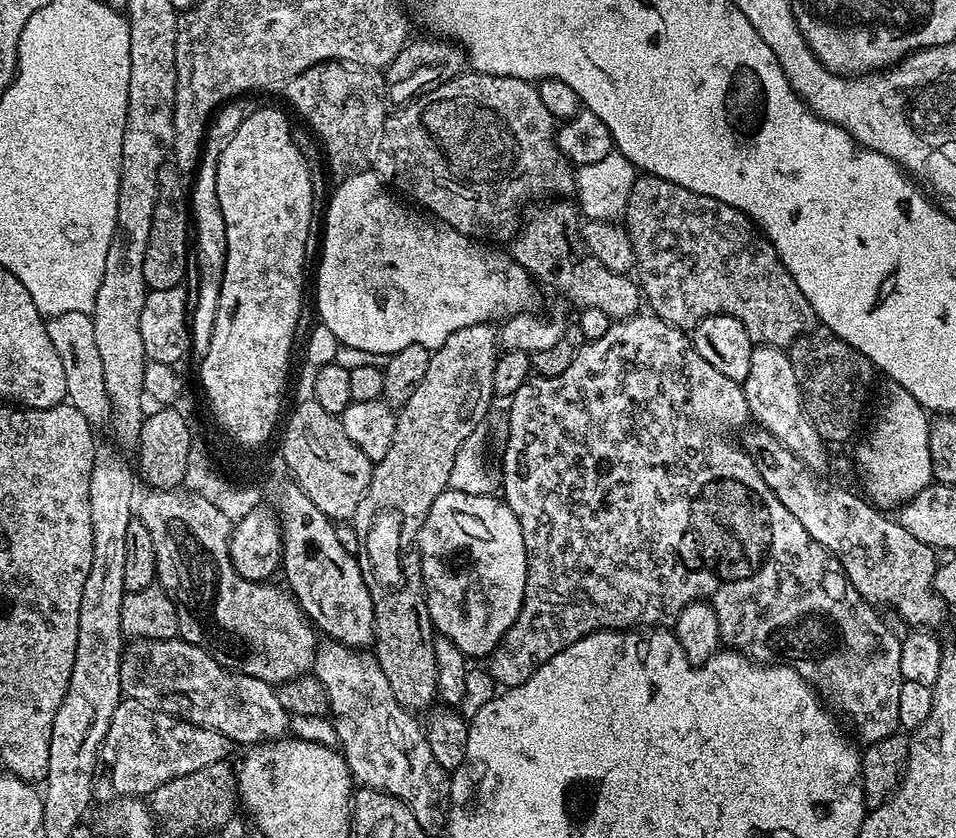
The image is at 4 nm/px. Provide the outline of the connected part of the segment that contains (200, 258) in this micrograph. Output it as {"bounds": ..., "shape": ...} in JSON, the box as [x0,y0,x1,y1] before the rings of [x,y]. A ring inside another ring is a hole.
{"bounds":[190,98,257,359],"shape":[[[233,98],[213,115],[208,131],[204,133],[204,146],[199,165],[194,173],[196,181],[190,184],[190,220],[194,231],[194,262],[198,272],[198,290],[194,292],[194,301],[190,314],[190,350],[195,359],[204,359],[209,353],[213,324],[216,321],[218,298],[221,296],[222,278],[225,276],[226,224],[222,210],[218,206],[218,158],[222,150],[234,138],[238,126],[246,122],[250,113],[256,111],[257,101],[252,98]]]}

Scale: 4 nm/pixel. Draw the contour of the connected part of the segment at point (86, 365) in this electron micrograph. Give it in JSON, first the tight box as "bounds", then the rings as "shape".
{"bounds":[46,312,112,426],"shape":[[[87,312],[58,314],[47,317],[46,323],[50,334],[50,343],[54,346],[58,358],[62,362],[62,370],[66,374],[67,403],[75,406],[93,426],[107,425],[112,415],[112,403],[106,394],[106,380],[102,378],[102,358],[98,355],[98,346],[94,339],[94,322],[91,315]]]}

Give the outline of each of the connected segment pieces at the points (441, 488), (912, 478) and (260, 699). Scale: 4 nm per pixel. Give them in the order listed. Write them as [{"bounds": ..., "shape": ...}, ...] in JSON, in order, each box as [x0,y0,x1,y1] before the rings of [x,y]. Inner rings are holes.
[{"bounds":[354,323,498,714],"shape":[[[491,323],[466,326],[462,330],[450,334],[450,338],[446,338],[446,342],[442,342],[442,346],[433,351],[430,358],[430,366],[426,369],[426,374],[422,377],[422,383],[418,386],[418,390],[414,390],[414,395],[410,398],[410,402],[406,402],[395,413],[396,425],[394,426],[393,441],[390,442],[390,448],[386,456],[374,464],[370,486],[366,490],[362,502],[358,502],[358,510],[354,517],[362,582],[366,582],[366,590],[370,590],[370,602],[374,606],[374,655],[378,666],[382,666],[382,674],[386,674],[386,682],[390,682],[390,690],[394,690],[394,698],[398,698],[398,702],[413,714],[420,714],[423,708],[429,707],[428,709],[431,709],[433,707],[432,700],[435,701],[437,699],[434,629],[432,627],[432,619],[428,613],[428,600],[424,596],[424,575],[422,574],[420,545],[418,543],[420,531],[422,530],[422,522],[426,522],[426,514],[430,514],[430,506],[434,506],[434,498],[438,498],[438,494],[449,491],[450,470],[454,470],[454,458],[458,458],[458,450],[462,450],[462,442],[466,442],[466,438],[470,438],[470,434],[474,434],[481,427],[480,423],[487,418],[488,407],[491,406],[492,400],[494,401],[494,374],[496,373],[496,357],[498,355],[498,332],[495,327],[493,329],[492,327]]]},{"bounds":[855,384,933,510],"shape":[[[892,384],[876,416],[872,433],[856,448],[855,467],[864,479],[863,491],[872,504],[884,510],[899,509],[926,485],[933,483],[930,462],[929,413],[902,386]]]},{"bounds":[120,639,289,746],"shape":[[[133,639],[125,647],[120,657],[120,691],[127,699],[165,712],[168,715],[188,720],[200,727],[208,727],[210,731],[225,735],[233,745],[251,746],[261,742],[279,740],[289,731],[287,710],[278,702],[276,688],[262,682],[258,678],[250,678],[246,674],[232,672],[223,668],[208,651],[207,647],[191,644],[188,640],[141,640]]]}]

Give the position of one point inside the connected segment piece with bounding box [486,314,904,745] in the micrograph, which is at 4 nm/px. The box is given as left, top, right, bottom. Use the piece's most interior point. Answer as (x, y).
(625, 450)

